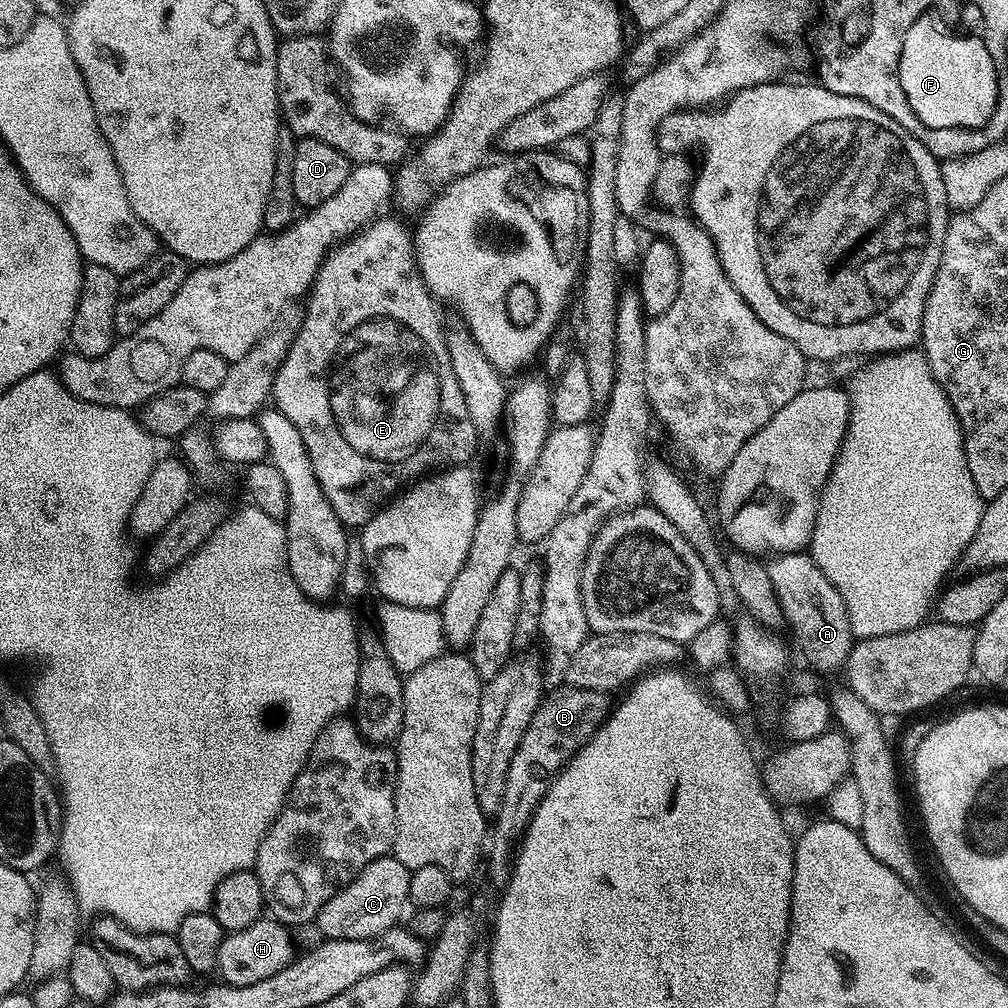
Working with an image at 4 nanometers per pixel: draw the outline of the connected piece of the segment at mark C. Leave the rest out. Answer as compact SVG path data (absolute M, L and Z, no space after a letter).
M391 854L380 856L366 866L344 888L339 888L320 907L314 917L314 925L321 937L330 940L361 940L374 938L401 923L404 907L409 907L411 871Z

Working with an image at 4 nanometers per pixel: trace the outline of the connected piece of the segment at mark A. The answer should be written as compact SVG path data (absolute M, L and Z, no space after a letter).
M807 551L782 552L773 555L767 561L767 566L770 574L770 586L774 586L774 594L778 594L778 606L783 623L786 628L788 624L797 646L800 647L801 654L808 659L807 667L819 674L839 673L847 662L847 656L854 643L850 618L846 614L846 602L842 602L842 594L838 594L838 590L832 585L830 578L826 578L826 574L822 574L822 570Z

